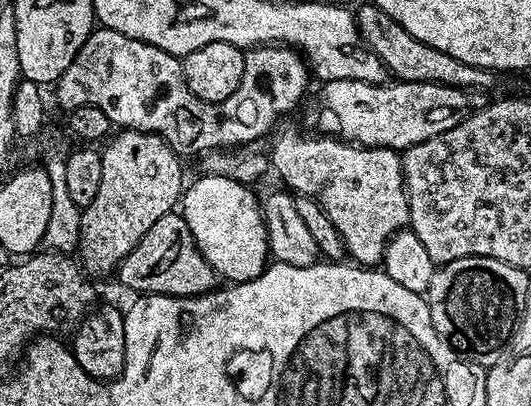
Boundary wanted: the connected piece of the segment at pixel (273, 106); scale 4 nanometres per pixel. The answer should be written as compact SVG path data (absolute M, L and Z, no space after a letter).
M98 27L91 32L90 38L80 47L76 59L72 59L62 78L56 82L56 90L63 110L85 105L100 107L100 111L108 115L111 126L135 129L141 133L158 133L173 147L175 153L185 155L206 153L209 149L226 151L231 147L246 147L249 141L264 136L266 132L267 136L285 118L282 116L289 109L297 107L309 81L312 81L312 74L298 50L284 45L260 45L246 53L244 79L240 79L240 87L236 87L236 91L232 91L232 95L228 95L228 99L220 104L208 105L188 91L179 58L140 39L128 39L128 35L120 35L120 31Z

